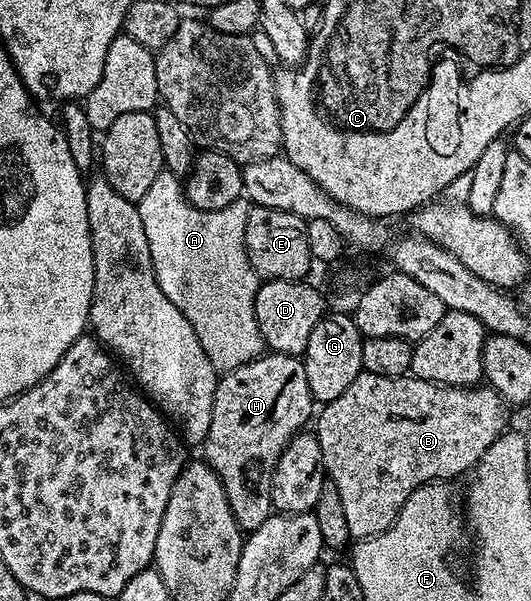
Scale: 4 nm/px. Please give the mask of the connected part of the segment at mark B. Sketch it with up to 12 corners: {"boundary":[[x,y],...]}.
{"boundary":[[357,375],[313,433],[352,539],[474,471],[487,384]]}

